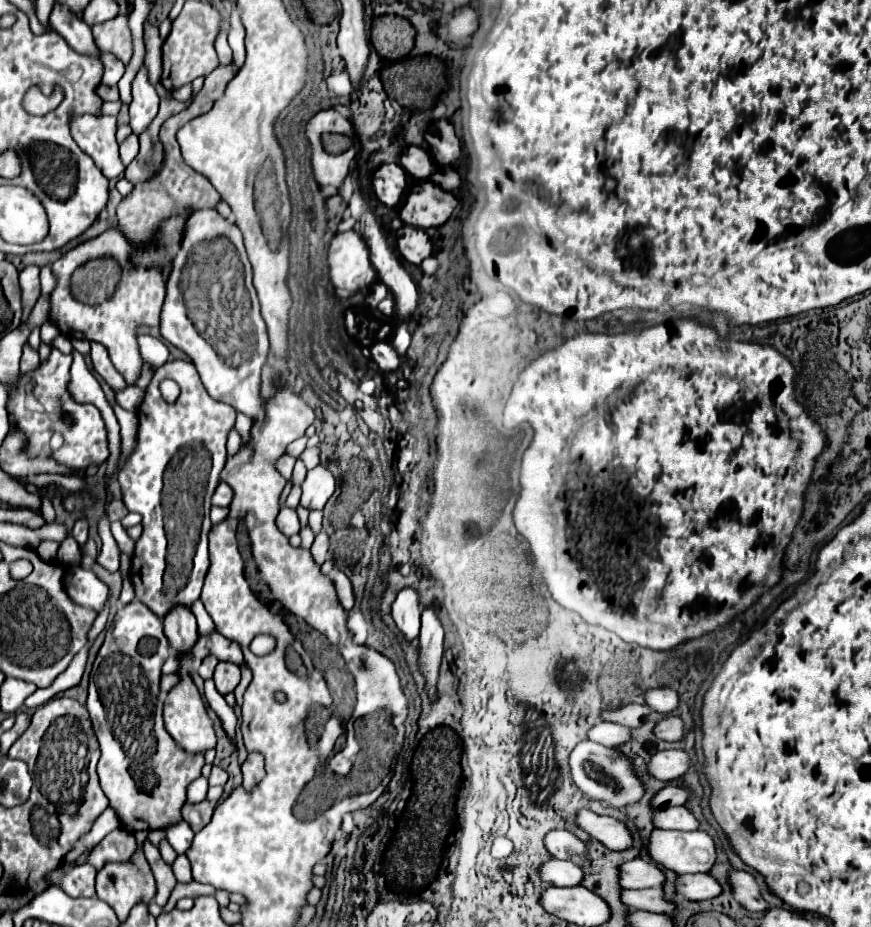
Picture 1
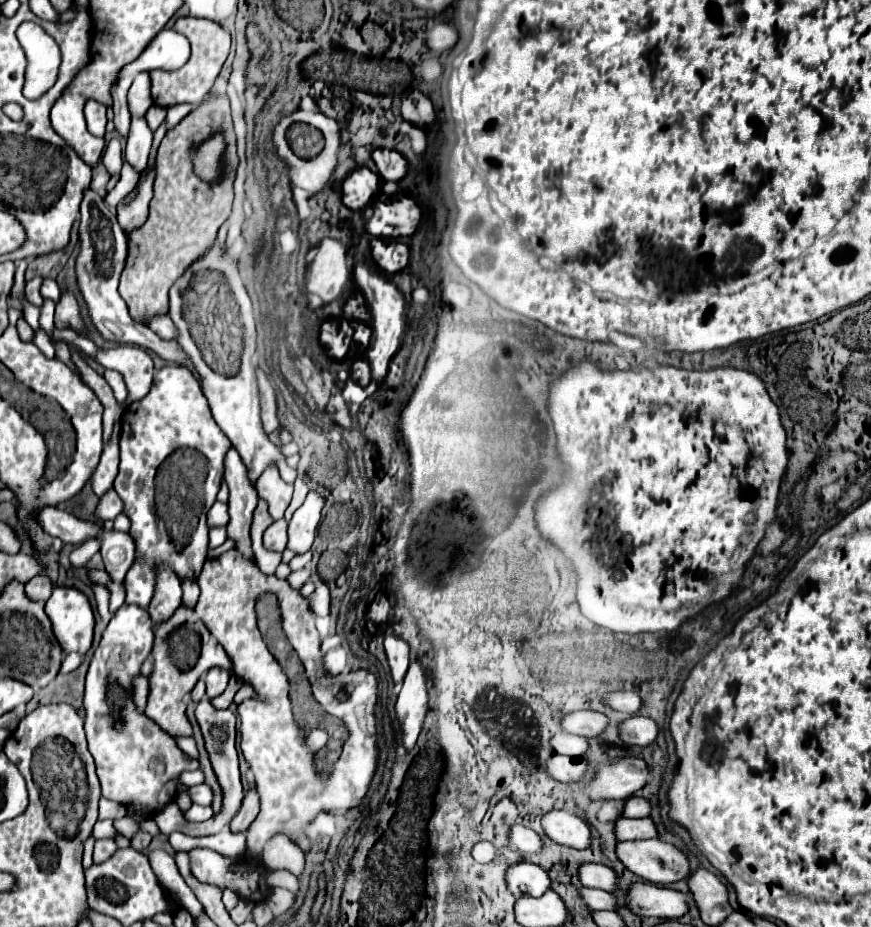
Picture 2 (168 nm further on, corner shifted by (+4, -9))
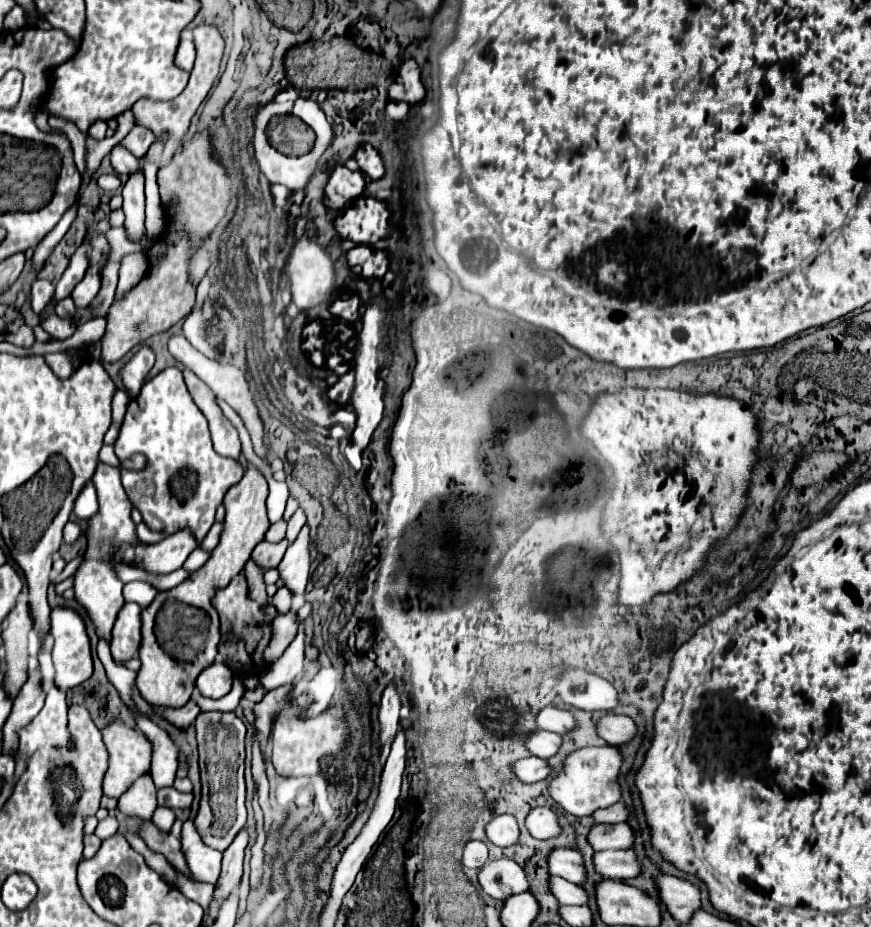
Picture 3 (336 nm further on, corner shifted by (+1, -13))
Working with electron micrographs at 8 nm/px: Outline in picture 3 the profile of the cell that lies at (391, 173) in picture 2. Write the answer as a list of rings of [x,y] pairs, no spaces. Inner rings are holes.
[[[361,145],[355,153],[355,159],[361,167],[361,171],[371,179],[381,179],[385,175],[385,163],[379,155],[379,151],[371,145]]]

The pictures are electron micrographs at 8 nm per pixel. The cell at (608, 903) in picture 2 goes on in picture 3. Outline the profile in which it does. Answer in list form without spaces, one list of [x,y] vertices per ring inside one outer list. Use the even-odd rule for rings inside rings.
[[[559,877],[551,879],[549,889],[553,891],[553,895],[561,905],[589,905],[593,901],[593,897],[583,887],[577,887],[575,883],[567,883],[565,879]]]

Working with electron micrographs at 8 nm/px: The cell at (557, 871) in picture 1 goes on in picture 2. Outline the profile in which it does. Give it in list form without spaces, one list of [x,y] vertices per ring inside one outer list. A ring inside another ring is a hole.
[[[520,861],[512,867],[508,867],[504,875],[506,887],[514,897],[520,895],[530,895],[530,897],[540,897],[544,891],[550,889],[550,877],[548,873],[530,861]]]

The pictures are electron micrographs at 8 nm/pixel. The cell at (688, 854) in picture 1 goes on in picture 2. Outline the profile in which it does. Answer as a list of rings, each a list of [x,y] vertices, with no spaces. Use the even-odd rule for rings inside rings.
[[[660,839],[616,843],[616,855],[628,871],[650,883],[674,883],[690,875],[688,857]]]

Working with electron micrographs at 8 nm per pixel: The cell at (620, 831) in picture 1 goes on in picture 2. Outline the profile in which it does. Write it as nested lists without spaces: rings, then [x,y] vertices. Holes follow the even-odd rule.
[[[548,811],[542,815],[542,829],[544,833],[560,843],[574,849],[588,849],[590,847],[590,825],[570,813],[570,811]]]

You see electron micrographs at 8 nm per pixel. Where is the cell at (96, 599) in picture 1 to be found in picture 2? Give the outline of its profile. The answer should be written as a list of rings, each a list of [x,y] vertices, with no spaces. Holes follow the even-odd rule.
[[[54,587],[44,611],[52,621],[52,631],[62,647],[62,653],[86,655],[92,645],[94,611],[84,593],[72,587]]]

